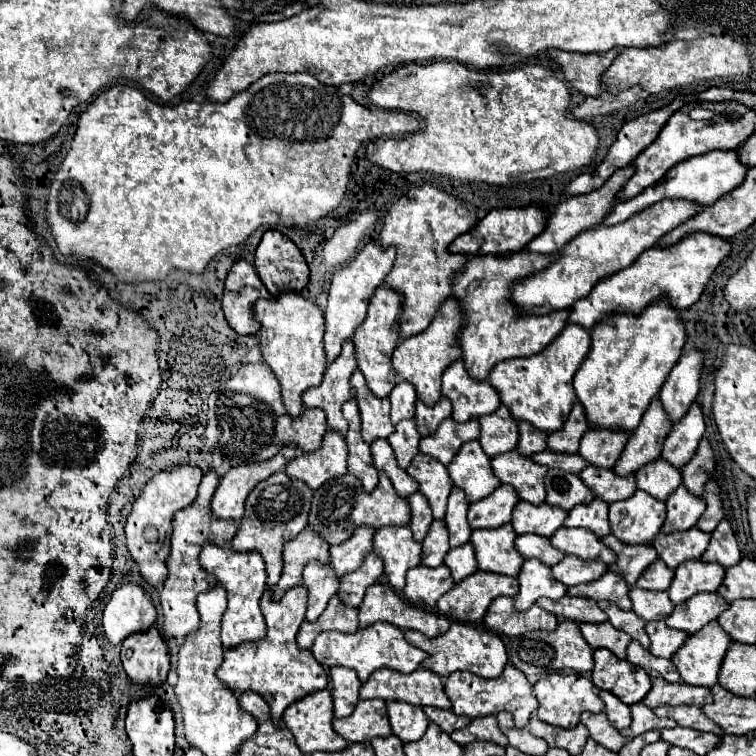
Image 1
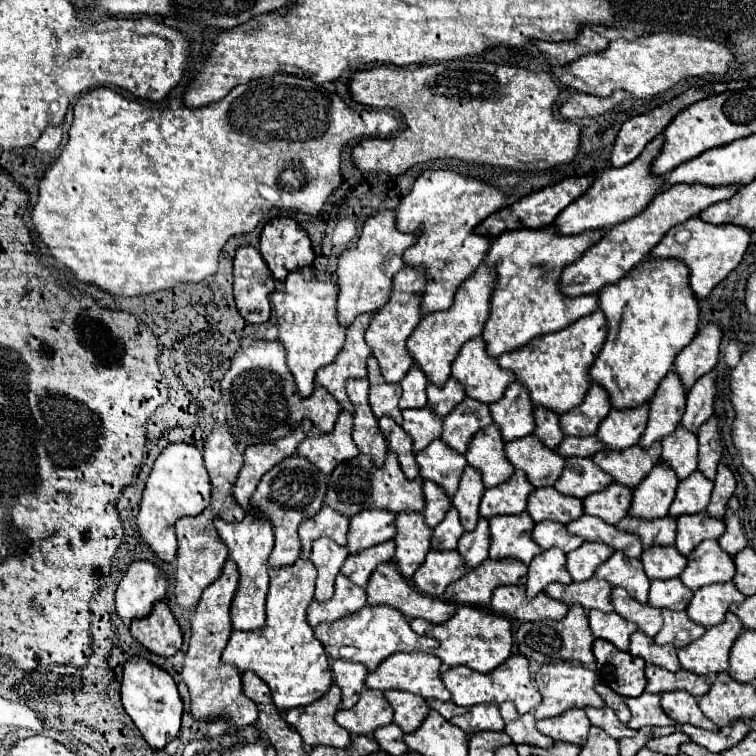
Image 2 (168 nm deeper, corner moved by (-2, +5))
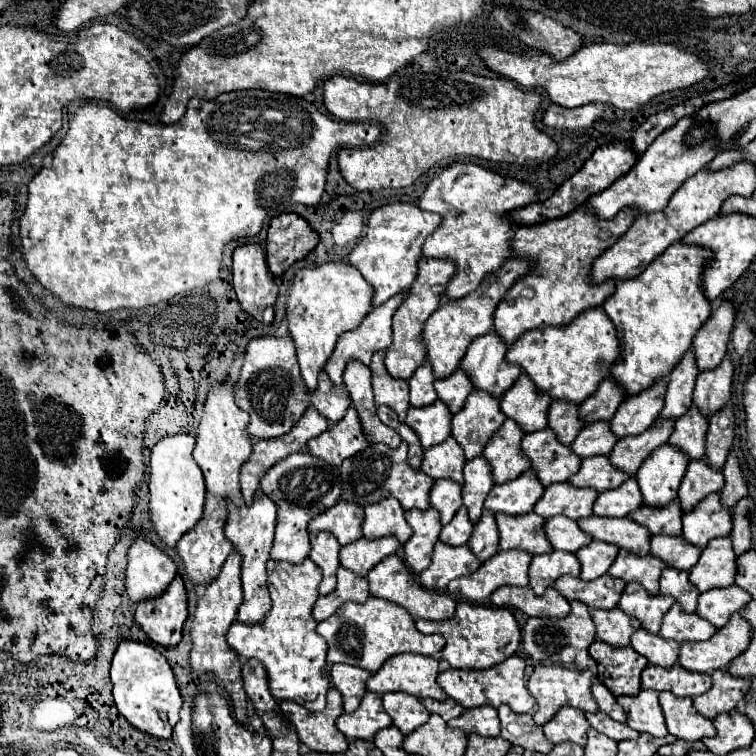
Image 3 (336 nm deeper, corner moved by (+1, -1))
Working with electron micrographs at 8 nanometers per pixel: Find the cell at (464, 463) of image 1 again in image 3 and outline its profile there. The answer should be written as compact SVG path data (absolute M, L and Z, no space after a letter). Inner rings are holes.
M506 419L506 423L492 437L492 443L486 445L482 455L492 465L496 483L512 481L520 473L530 469L528 459L524 459L524 455L520 455L522 437L524 437L524 431L520 431L520 427L516 427L516 423L512 423L512 419Z

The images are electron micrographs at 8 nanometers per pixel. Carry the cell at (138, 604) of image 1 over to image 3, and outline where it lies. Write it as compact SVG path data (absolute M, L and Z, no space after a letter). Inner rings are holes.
M138 537L128 549L126 591L130 601L158 597L176 577L176 563L154 543Z

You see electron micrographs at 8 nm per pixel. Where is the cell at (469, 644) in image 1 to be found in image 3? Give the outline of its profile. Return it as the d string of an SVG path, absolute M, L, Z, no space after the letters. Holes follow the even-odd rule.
M458 603L456 613L448 621L416 621L420 633L440 633L446 639L442 649L442 659L446 659L456 669L490 669L492 665L514 655L522 637L520 627L512 611L504 607L490 607L480 603Z

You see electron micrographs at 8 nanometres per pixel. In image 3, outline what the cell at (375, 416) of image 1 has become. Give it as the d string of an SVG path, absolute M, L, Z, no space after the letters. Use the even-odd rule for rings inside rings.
M376 351L370 363L372 369L372 387L374 387L374 401L376 405L388 405L392 407L400 421L406 419L406 411L410 407L408 403L408 381L402 379L392 379L392 375L386 373L384 367L384 351Z

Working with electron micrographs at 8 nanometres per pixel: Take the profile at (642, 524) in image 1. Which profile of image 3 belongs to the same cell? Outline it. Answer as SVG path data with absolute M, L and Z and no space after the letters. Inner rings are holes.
M668 443L652 451L652 455L648 455L648 459L640 465L640 471L636 473L644 505L668 505L678 495L686 467L688 459L684 459L684 455L676 451L676 447L668 447Z

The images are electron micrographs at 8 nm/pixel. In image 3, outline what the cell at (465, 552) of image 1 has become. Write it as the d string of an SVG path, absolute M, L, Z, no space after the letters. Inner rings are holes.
M484 511L480 521L474 525L474 533L472 533L468 545L478 559L486 561L496 553L498 541L500 541L500 535L496 531L496 519L494 519L492 511Z

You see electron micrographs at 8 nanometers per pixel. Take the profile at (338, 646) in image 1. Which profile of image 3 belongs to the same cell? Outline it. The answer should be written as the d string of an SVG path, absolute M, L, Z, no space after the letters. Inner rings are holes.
M368 597L364 603L344 603L336 615L330 615L328 619L318 623L316 629L328 643L328 663L346 663L354 667L368 669L370 673L378 671L382 663L398 653L422 653L422 655L436 655L444 647L442 635L424 635L416 631L412 615L392 603L378 597Z

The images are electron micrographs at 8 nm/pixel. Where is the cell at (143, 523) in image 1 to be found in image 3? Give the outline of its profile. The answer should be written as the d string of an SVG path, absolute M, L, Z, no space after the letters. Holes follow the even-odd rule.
M178 433L172 437L162 437L152 447L150 459L150 519L160 535L160 539L174 547L180 537L198 523L204 509L204 475L196 465L192 451L194 451L196 435L192 433Z

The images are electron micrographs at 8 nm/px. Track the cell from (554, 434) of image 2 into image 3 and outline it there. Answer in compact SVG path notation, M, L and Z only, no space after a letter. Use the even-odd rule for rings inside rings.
M552 401L548 411L548 427L558 435L558 439L564 445L570 445L584 423L580 423L580 415L576 415L578 405L576 403L556 403Z

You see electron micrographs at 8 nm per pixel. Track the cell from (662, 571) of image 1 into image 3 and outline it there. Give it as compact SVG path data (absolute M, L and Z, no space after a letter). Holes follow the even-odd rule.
M654 535L652 537L652 549L650 553L658 559L662 559L668 567L680 569L680 571L690 571L696 561L700 559L700 547L692 547L692 543L684 543L682 535Z

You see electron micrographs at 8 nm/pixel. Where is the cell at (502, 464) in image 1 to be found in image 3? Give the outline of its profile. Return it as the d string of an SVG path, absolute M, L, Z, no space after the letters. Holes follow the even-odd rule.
M552 429L528 433L522 441L522 451L532 461L544 487L568 481L582 461L568 445L562 445L556 435L552 435Z

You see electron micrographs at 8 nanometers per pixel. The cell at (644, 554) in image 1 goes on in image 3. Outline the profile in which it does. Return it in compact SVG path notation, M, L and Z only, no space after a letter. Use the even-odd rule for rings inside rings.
M674 499L672 503L668 503L668 507L662 507L660 511L654 511L652 507L642 507L642 509L632 511L632 515L628 515L628 517L634 519L636 523L648 527L652 535L658 535L658 533L680 535L682 513L684 511L680 511L680 499Z

